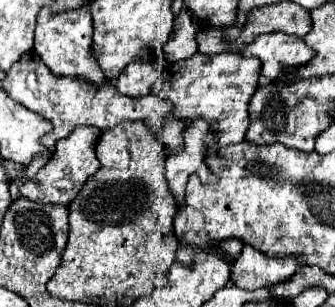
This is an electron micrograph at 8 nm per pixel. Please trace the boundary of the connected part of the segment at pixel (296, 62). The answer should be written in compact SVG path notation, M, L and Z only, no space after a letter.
M269 33L259 35L255 41L241 49L243 57L257 57L261 61L261 77L267 81L275 81L287 67L299 67L313 57L313 51L305 47L303 39L285 35L285 33Z

